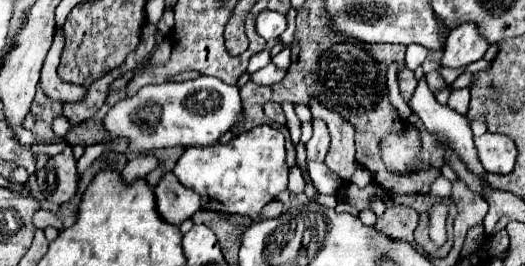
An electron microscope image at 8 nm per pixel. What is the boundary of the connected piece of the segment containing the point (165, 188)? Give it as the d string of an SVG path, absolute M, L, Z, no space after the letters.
M166 173L156 185L154 193L158 211L168 223L180 225L200 209L200 195L194 189L182 185L174 173Z

